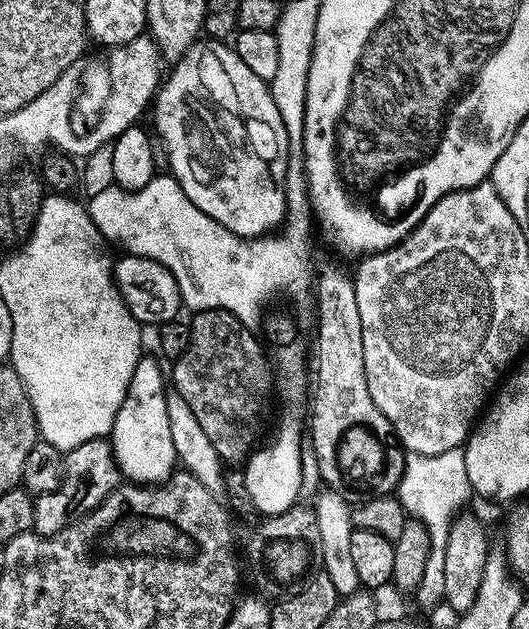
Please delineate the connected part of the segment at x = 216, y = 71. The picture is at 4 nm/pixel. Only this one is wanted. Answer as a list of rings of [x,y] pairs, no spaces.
[[[208,38],[198,39],[188,50],[182,54],[180,60],[172,65],[173,73],[164,77],[163,83],[156,91],[155,99],[151,104],[153,120],[157,123],[157,132],[161,135],[160,143],[164,145],[169,156],[169,166],[172,179],[176,180],[183,194],[203,214],[210,216],[215,222],[219,222],[227,230],[242,238],[261,238],[273,227],[285,219],[285,175],[287,174],[287,158],[289,147],[287,146],[287,130],[283,130],[283,118],[279,118],[279,106],[275,106],[275,98],[271,94],[269,84],[257,76],[243,60],[233,46],[220,40]]]

